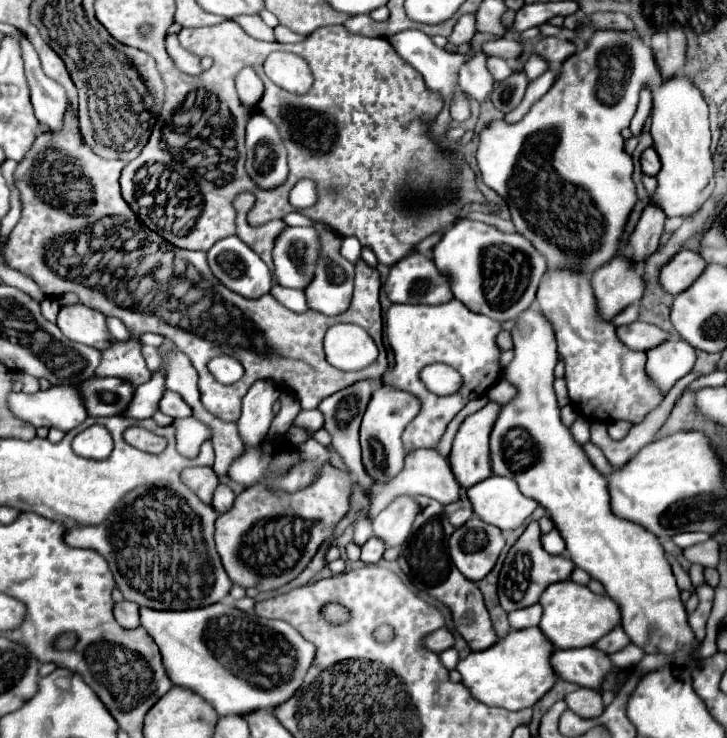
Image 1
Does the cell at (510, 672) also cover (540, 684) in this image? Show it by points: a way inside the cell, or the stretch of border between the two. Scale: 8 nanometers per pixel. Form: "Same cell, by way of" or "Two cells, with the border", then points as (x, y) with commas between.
Same cell, by way of (530, 669)

